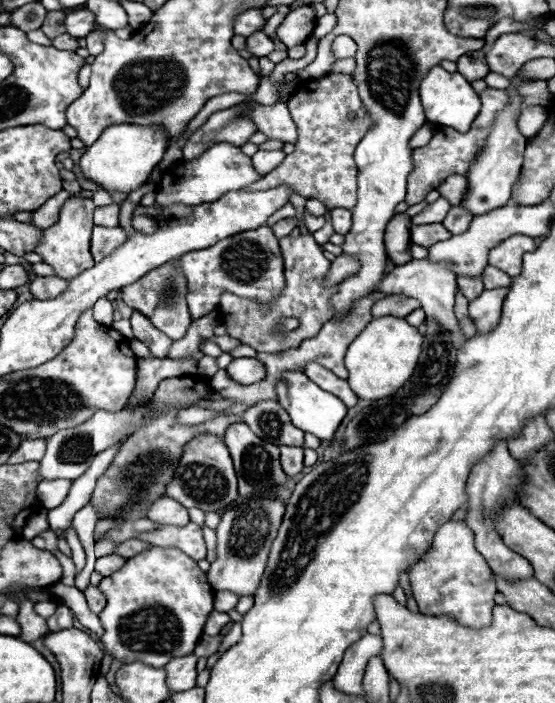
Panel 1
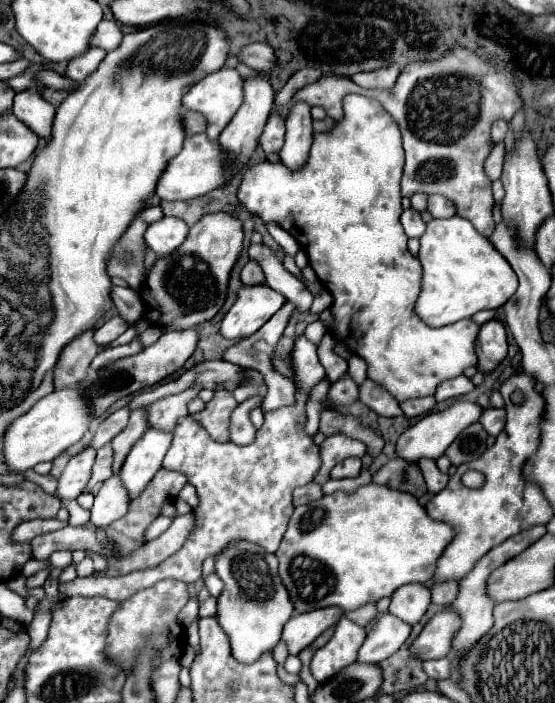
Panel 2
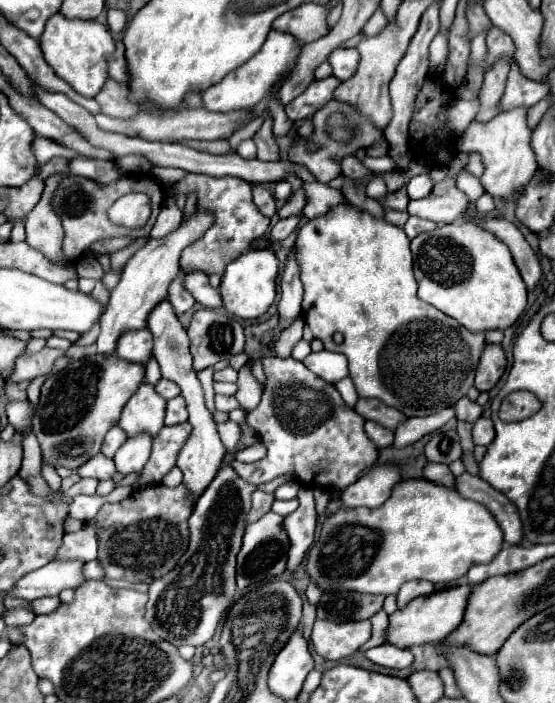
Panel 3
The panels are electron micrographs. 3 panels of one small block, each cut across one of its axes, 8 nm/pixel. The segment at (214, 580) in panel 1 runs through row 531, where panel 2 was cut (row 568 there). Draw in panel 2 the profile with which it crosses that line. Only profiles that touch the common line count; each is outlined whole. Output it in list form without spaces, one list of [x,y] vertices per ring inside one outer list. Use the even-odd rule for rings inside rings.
[[[240,542],[216,558],[216,574],[224,582],[218,596],[218,624],[230,640],[232,656],[244,664],[252,664],[264,652],[274,650],[284,624],[294,616],[294,604],[278,576],[278,560],[252,542]]]

